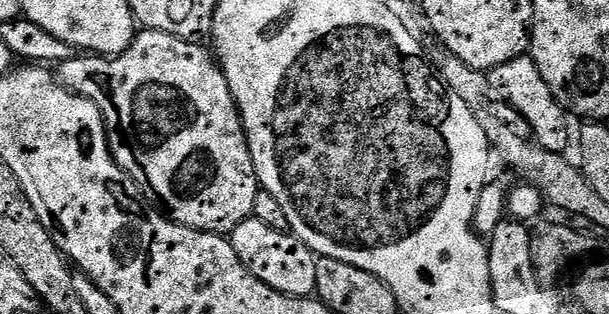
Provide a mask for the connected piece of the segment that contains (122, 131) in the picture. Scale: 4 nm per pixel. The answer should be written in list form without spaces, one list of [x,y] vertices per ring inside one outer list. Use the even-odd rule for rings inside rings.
[[[148,28],[140,31],[131,46],[125,49],[120,56],[79,54],[76,55],[75,59],[67,60],[64,64],[58,65],[57,76],[64,88],[70,88],[79,96],[89,98],[103,111],[103,118],[107,122],[108,129],[113,133],[113,140],[117,145],[119,165],[129,173],[132,180],[140,181],[146,185],[149,192],[149,187],[151,187],[152,193],[150,192],[150,195],[162,205],[166,215],[186,228],[196,228],[202,232],[229,234],[241,221],[248,219],[254,213],[255,201],[259,199],[261,189],[259,189],[259,180],[255,177],[257,162],[251,156],[251,147],[247,144],[247,132],[243,128],[243,118],[239,115],[239,107],[235,105],[235,99],[229,90],[229,82],[219,66],[218,59],[208,49],[207,53],[201,45],[202,43],[193,40],[182,40],[179,36]]]

